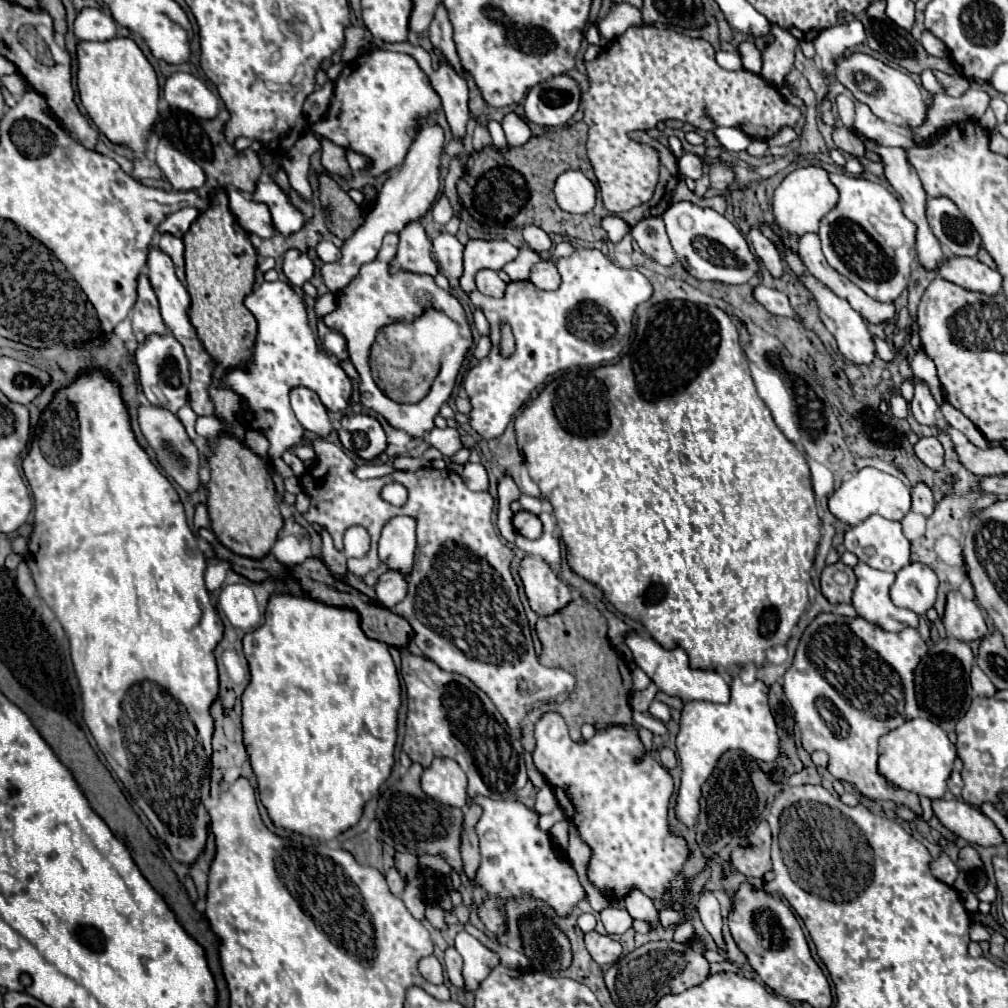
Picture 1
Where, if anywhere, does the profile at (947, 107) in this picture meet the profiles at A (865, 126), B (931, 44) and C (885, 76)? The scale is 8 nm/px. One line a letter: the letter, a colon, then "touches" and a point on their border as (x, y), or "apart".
A: touches (909, 136)
B: apart
C: touches (922, 121)

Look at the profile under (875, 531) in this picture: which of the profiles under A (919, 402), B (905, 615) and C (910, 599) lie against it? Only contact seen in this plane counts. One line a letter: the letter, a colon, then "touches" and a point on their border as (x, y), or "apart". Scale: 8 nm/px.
A: apart
B: touches (875, 568)
C: touches (903, 567)

